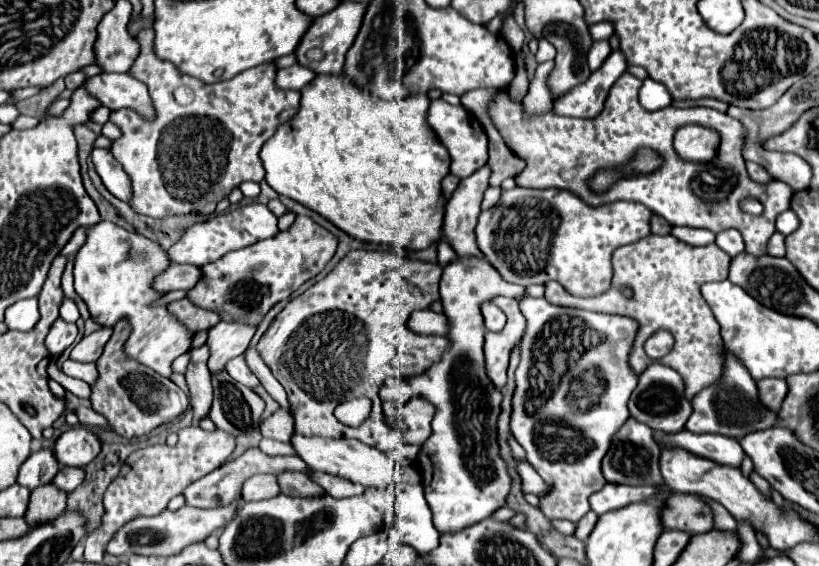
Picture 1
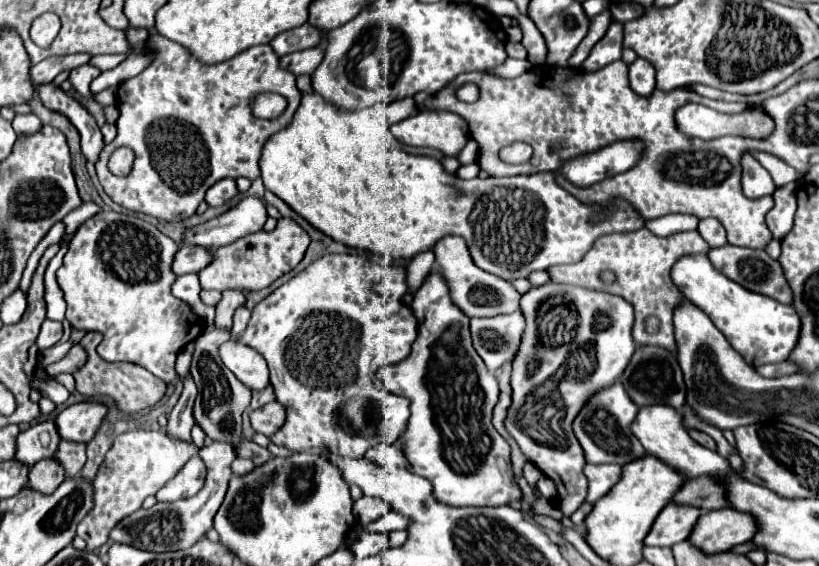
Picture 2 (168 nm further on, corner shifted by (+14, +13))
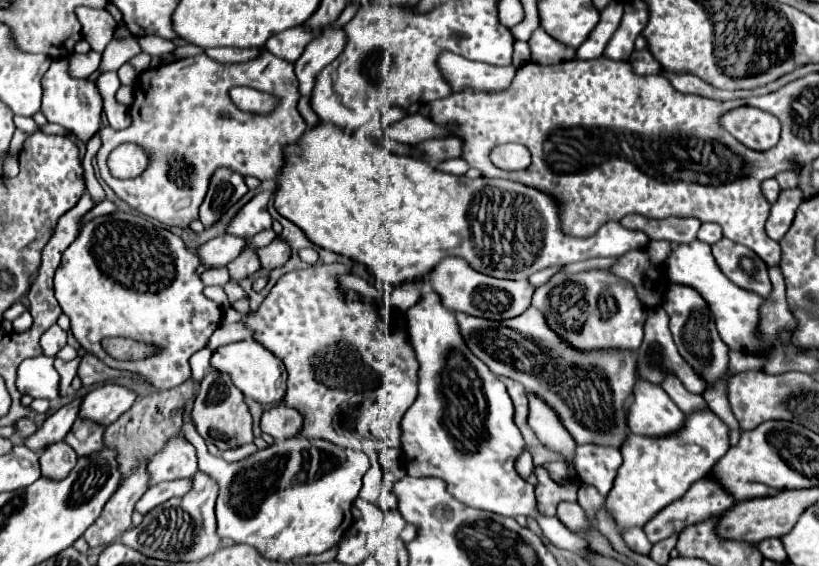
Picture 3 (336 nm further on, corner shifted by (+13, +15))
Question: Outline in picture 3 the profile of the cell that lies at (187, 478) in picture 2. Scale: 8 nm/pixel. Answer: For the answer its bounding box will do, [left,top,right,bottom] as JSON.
[135,479,191,515]

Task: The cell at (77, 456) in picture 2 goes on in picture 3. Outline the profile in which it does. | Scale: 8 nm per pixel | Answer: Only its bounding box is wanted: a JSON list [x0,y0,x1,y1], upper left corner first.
[65,419,105,457]

